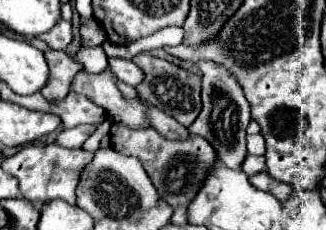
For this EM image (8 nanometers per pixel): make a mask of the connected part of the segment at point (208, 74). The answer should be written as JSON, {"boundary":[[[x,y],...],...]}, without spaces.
{"boundary":[[[198,63],[202,71],[202,111],[198,119],[188,127],[192,135],[204,137],[214,153],[216,161],[230,167],[230,169],[240,169],[248,151],[246,151],[246,127],[250,123],[250,109],[248,101],[244,101],[244,93],[228,73],[224,75],[218,65],[208,65],[208,63]]]}

